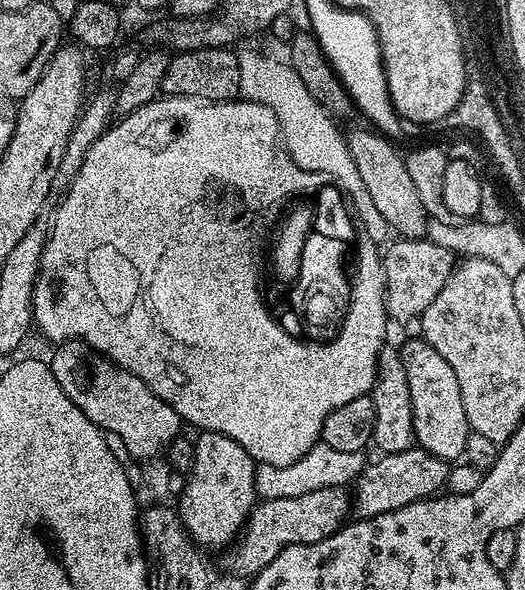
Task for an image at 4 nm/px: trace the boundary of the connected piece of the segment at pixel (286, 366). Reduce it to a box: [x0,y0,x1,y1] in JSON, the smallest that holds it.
[32,95,390,467]

